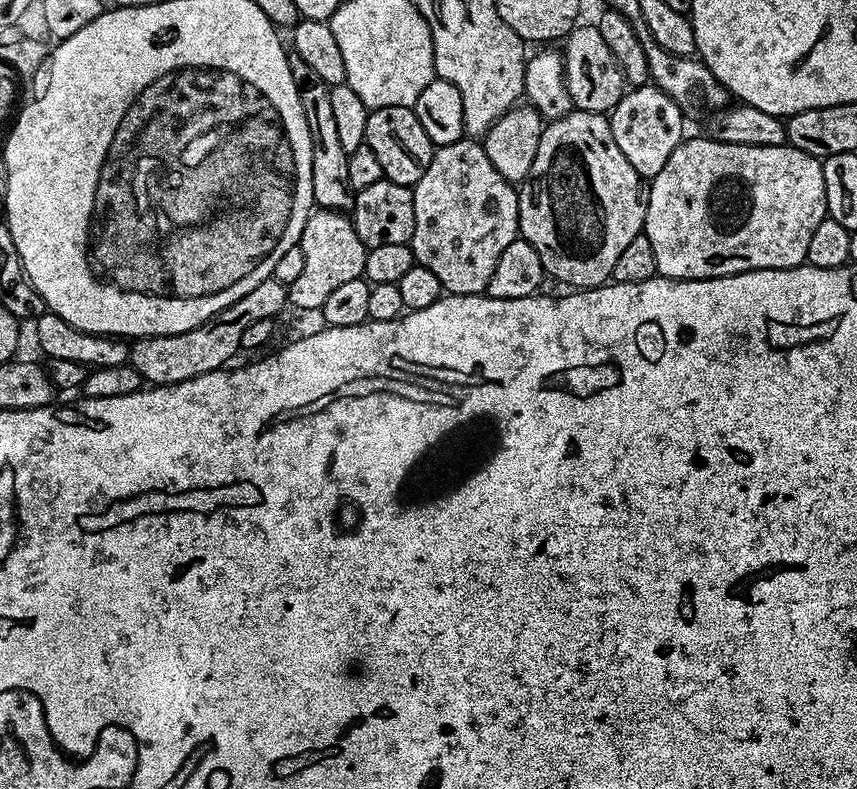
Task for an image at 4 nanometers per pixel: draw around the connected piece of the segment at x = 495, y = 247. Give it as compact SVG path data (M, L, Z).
M462 138L453 144L441 144L433 151L430 166L426 166L426 174L422 174L422 178L418 178L412 188L412 197L414 234L411 246L416 262L426 266L426 270L431 270L438 277L445 293L453 296L483 293L490 282L490 274L494 274L494 266L498 266L498 258L502 258L502 250L518 239L520 194L513 181L502 178L502 174L494 170L494 162L486 158L483 143L472 138Z

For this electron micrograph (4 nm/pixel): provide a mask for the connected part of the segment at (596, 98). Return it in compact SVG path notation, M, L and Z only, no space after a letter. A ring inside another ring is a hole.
M595 23L583 24L573 28L563 41L565 44L564 48L562 47L562 55L566 86L577 109L608 114L624 97L626 91L624 72L620 69L614 54L610 54L610 46L606 46L599 27Z

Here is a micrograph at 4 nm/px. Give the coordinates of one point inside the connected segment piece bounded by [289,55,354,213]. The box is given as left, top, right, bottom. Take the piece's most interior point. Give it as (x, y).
(330, 189)

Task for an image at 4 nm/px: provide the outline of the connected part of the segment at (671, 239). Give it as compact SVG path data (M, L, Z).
M707 138L700 140L685 139L670 154L666 166L658 170L658 174L651 177L646 188L646 218L644 219L643 235L650 238L650 246L654 246L654 262L659 275L670 280L709 280L719 276L733 276L743 272L753 272L763 268L799 268L805 263L810 250L810 238L814 230L818 230L818 222L828 216L826 206L826 182L824 181L824 166L817 157L806 154L791 144L782 146L750 146L749 144L727 144Z

